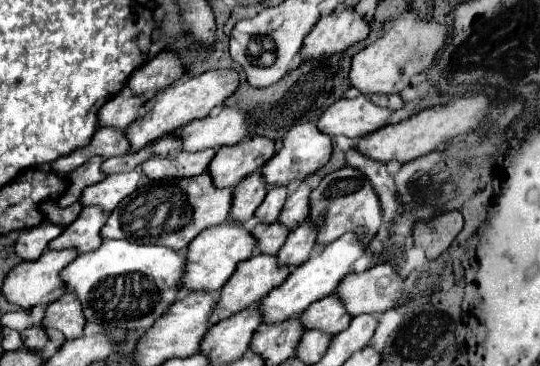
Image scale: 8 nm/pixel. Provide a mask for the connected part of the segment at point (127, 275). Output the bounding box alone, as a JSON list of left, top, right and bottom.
[61,239,187,329]

